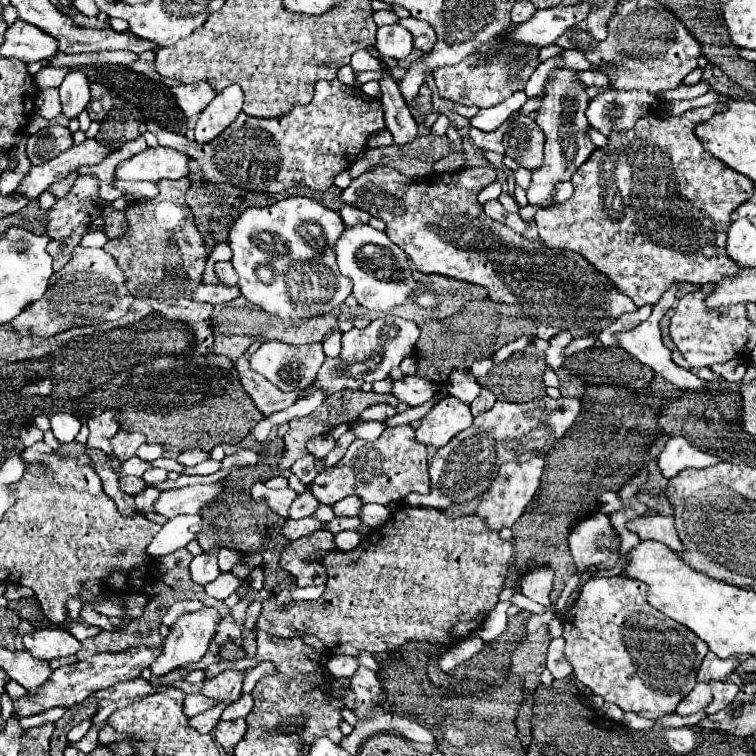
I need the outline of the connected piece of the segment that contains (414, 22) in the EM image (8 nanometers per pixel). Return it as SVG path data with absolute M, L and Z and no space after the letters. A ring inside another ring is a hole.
M407 17L407 19L399 19L399 23L401 23L407 31L411 31L411 35L413 35L413 45L415 45L423 55L427 55L427 53L433 51L433 45L435 45L437 37L435 37L435 31L433 31L425 21Z

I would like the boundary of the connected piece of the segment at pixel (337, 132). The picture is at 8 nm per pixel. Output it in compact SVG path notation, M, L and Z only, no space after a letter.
M339 79L317 81L313 101L305 107L293 107L285 117L255 119L241 113L219 137L203 145L189 141L185 135L167 131L157 123L147 121L143 115L141 121L147 123L147 131L159 139L159 145L193 157L201 165L207 181L223 181L257 193L281 193L295 185L327 191L333 185L333 179L349 169L355 157L367 147L367 139L385 129L381 105Z

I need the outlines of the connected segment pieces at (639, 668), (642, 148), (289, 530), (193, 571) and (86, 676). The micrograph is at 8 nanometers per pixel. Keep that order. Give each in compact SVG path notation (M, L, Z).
M595 577L581 585L579 599L567 611L563 621L565 647L563 655L573 665L577 681L589 683L589 689L595 695L601 695L607 703L615 703L623 711L633 711L645 719L659 719L667 713L673 713L679 701L695 685L697 671L707 645L693 635L687 627L665 617L647 603L647 585L633 581L629 577Z
M715 103L667 119L661 119L657 113L647 113L629 133L613 133L609 145L595 149L593 157L573 173L573 195L561 205L535 213L543 243L553 249L583 255L631 297L637 307L655 305L671 283L705 285L737 273L737 265L725 257L727 227L731 225L731 213L753 195L755 185L749 177L737 175L719 159L711 157L693 133L697 123L707 121L721 109L725 109L723 103Z
M308 517L299 520L287 519L281 527L281 532L292 541L303 537L303 535L311 535L317 529L321 529L321 523L312 517Z
M219 547L203 553L203 555L197 555L191 565L189 565L189 575L191 575L191 581L197 583L197 585L207 585L211 581L215 581L219 577L219 567L217 567L217 557L215 557L215 551L219 551Z
M131 647L131 649L125 649L121 653L97 653L97 655L91 655L87 657L85 661L79 661L75 665L67 665L67 667L59 667L57 671L53 671L53 677L49 681L49 685L45 685L45 689L41 689L41 697L25 697L25 699L19 699L19 701L13 701L13 715L15 717L29 717L29 715L35 715L35 713L41 713L41 711L47 711L51 707L71 707L75 703L81 703L89 693L93 691L99 691L99 689L109 689L113 687L115 683L121 683L121 681L129 681L133 677L137 677L143 669L147 669L159 655L161 655L161 647Z

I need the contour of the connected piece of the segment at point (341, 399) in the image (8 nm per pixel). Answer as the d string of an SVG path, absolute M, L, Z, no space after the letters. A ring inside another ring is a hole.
M357 389L357 391L341 391L341 393L335 393L333 397L327 397L311 415L307 415L307 417L301 417L301 419L293 419L289 425L289 431L285 433L285 437L283 437L283 441L285 441L285 453L283 453L283 457L281 457L281 461L279 461L279 471L287 471L287 469L291 469L291 465L297 461L297 459L301 459L303 455L307 455L307 451L305 451L305 441L309 439L309 437L313 437L313 435L325 435L329 429L333 429L333 427L337 427L337 425L341 425L341 423L351 423L351 421L355 421L355 417L365 409L365 407L369 407L369 405L377 405L377 403L389 403L389 405L393 405L395 409L397 409L397 413L403 413L405 409L407 409L407 405L405 403L401 403L401 401L397 401L393 395L377 395L377 393L363 393L361 389Z

